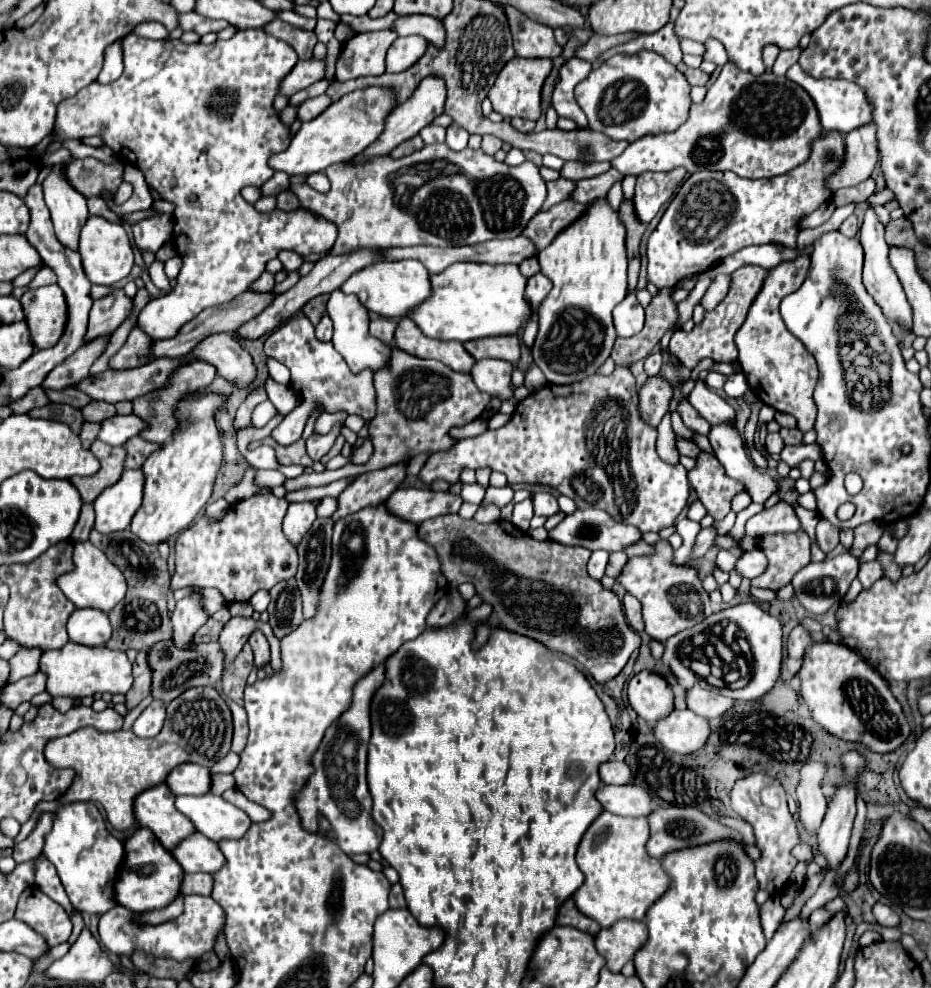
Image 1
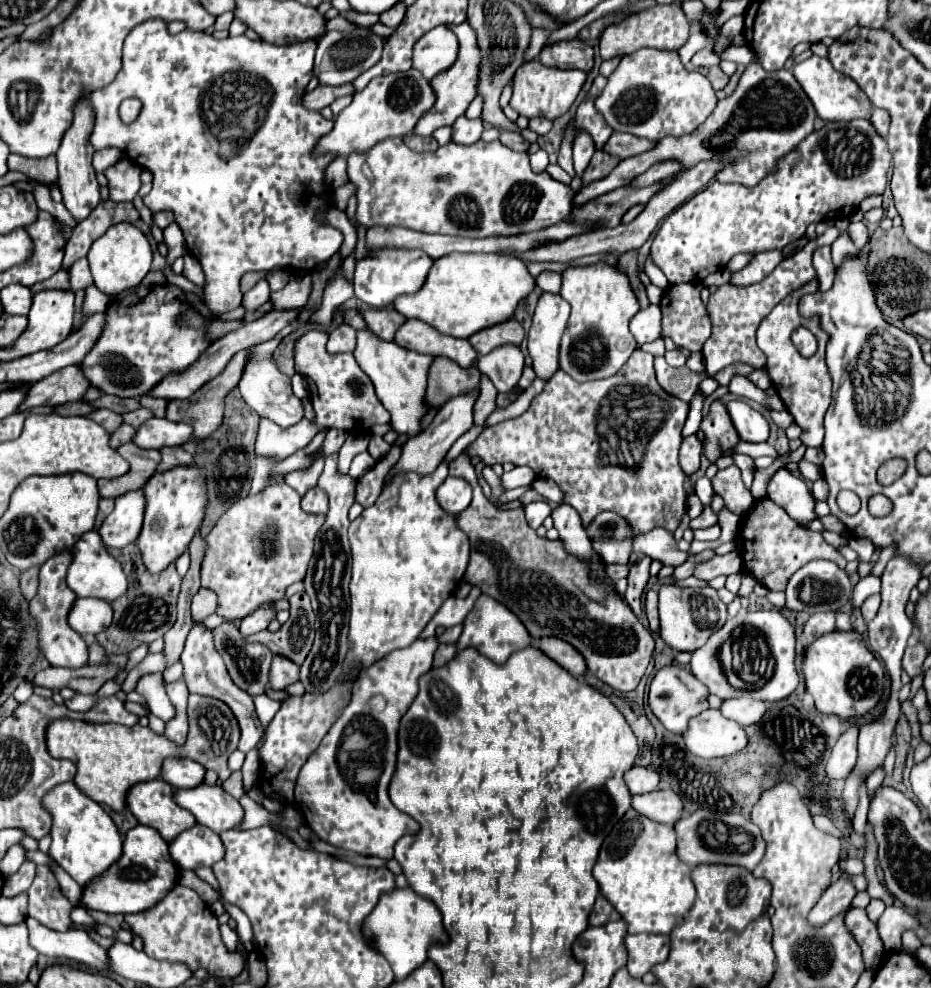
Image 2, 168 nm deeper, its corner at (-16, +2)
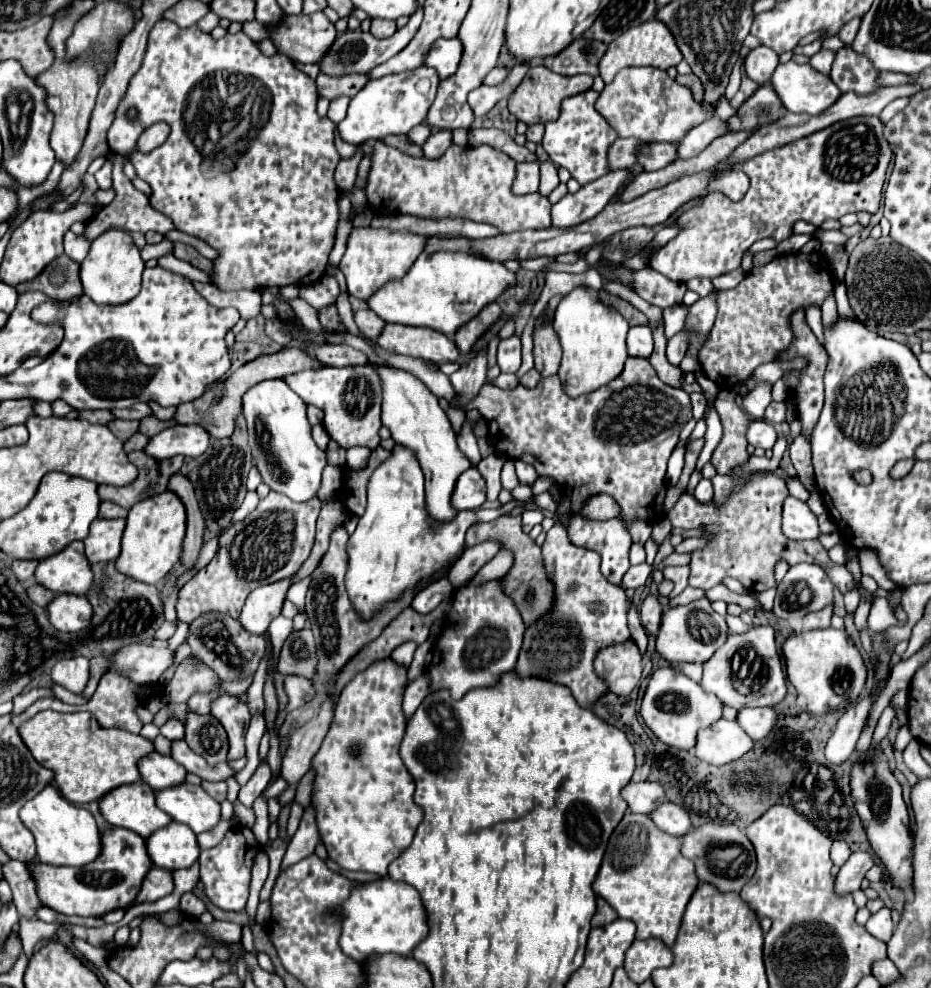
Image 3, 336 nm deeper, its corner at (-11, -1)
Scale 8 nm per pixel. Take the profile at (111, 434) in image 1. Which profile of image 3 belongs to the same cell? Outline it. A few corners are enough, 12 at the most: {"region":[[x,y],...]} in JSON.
{"region":[[173,426],[151,438],[155,458],[197,458],[209,448],[203,426]]}

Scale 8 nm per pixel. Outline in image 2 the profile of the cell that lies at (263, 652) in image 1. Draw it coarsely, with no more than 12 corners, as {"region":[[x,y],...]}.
{"region":[[272,657],[268,687],[284,689],[298,681],[298,665]]}

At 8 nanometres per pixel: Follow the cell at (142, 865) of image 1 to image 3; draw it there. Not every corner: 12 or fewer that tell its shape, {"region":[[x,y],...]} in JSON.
{"region":[[101,832],[87,866],[29,860],[39,900],[99,918],[131,904],[151,862],[145,840]]}

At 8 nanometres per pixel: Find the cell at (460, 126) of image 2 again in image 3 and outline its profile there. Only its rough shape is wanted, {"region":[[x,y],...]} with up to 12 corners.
{"region":[[439,130],[423,144],[423,156],[439,158],[451,146],[451,132]]}

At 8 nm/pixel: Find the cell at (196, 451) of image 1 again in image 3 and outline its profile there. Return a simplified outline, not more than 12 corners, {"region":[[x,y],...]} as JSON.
{"region":[[173,492],[129,510],[115,568],[157,584],[181,558]]}

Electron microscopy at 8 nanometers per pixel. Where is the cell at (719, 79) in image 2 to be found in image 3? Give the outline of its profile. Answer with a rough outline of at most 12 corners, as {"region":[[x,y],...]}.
{"region":[[695,74],[677,76],[677,82],[695,92],[697,102],[703,98],[703,86]]}

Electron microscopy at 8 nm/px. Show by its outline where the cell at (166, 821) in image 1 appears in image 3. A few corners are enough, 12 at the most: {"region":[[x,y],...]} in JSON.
{"region":[[143,782],[123,784],[99,800],[111,826],[143,838],[171,822]]}

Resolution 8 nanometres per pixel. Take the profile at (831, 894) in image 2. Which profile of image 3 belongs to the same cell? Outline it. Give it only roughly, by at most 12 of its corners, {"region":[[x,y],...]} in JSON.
{"region":[[853,852],[841,866],[835,892],[847,894],[861,886],[875,864],[869,852]]}

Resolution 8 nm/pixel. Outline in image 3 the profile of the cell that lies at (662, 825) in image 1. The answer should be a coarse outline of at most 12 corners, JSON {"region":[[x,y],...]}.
{"region":[[705,824],[683,838],[699,882],[741,892],[755,850],[735,824]]}

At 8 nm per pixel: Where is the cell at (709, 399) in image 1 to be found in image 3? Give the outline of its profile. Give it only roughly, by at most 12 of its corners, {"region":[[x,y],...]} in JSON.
{"region":[[757,420],[749,426],[751,446],[771,450],[777,432],[769,422]]}

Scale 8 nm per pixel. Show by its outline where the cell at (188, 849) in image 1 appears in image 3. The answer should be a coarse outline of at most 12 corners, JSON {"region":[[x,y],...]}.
{"region":[[177,822],[145,838],[151,862],[189,868],[201,852],[193,830]]}

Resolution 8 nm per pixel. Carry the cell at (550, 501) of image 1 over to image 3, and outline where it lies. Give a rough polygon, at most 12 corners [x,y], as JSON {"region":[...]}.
{"region":[[547,532],[555,584],[515,666],[583,708],[609,692],[593,660],[631,638],[631,600],[595,550]]}

